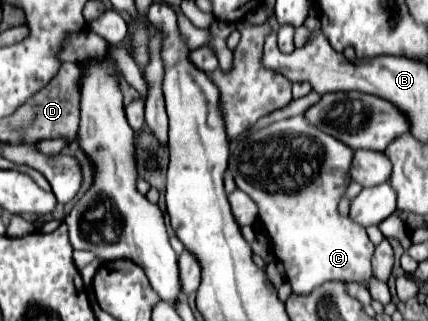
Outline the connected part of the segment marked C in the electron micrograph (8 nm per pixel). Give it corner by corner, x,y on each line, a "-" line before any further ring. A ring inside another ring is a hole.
304,116
280,120
268,128
262,128
260,132
240,136
230,154
228,170
232,172
236,186
258,204
260,220
272,240
274,256
284,262
286,278
292,284
294,294
308,294
326,280
358,282
368,288
368,282
372,278
370,260
374,254
374,244
360,224
352,222
348,216
338,214
340,196
350,184
350,162
352,148
310,126

